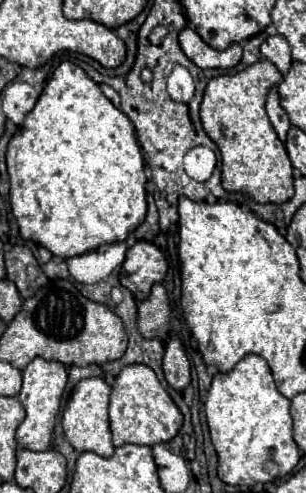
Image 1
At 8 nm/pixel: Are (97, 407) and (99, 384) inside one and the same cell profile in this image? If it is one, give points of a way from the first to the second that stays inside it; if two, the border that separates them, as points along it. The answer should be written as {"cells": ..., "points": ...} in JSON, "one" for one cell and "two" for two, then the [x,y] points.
{"cells":"one","points":[[95,403]]}

